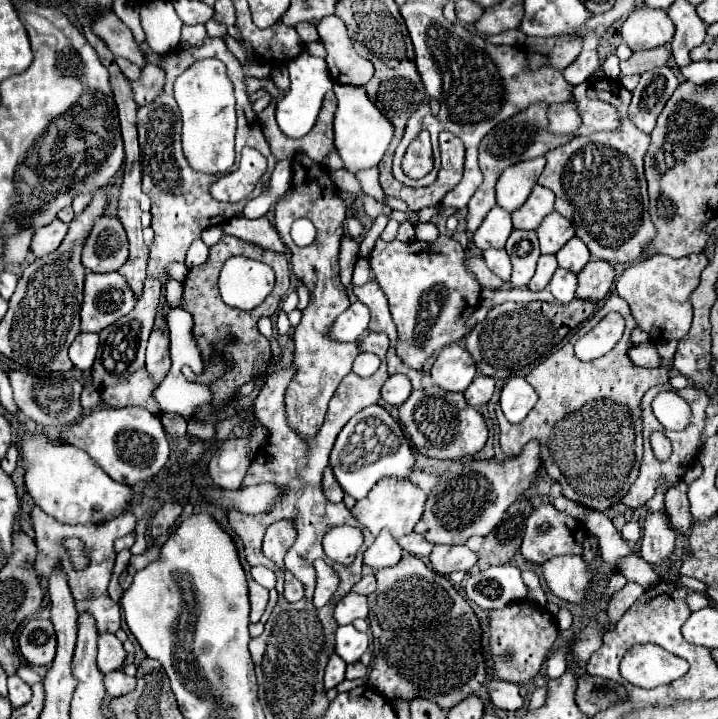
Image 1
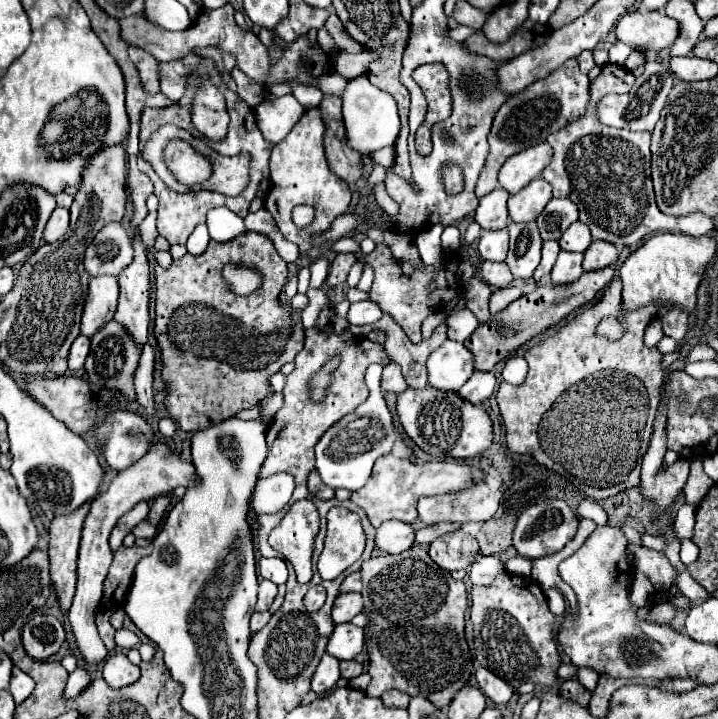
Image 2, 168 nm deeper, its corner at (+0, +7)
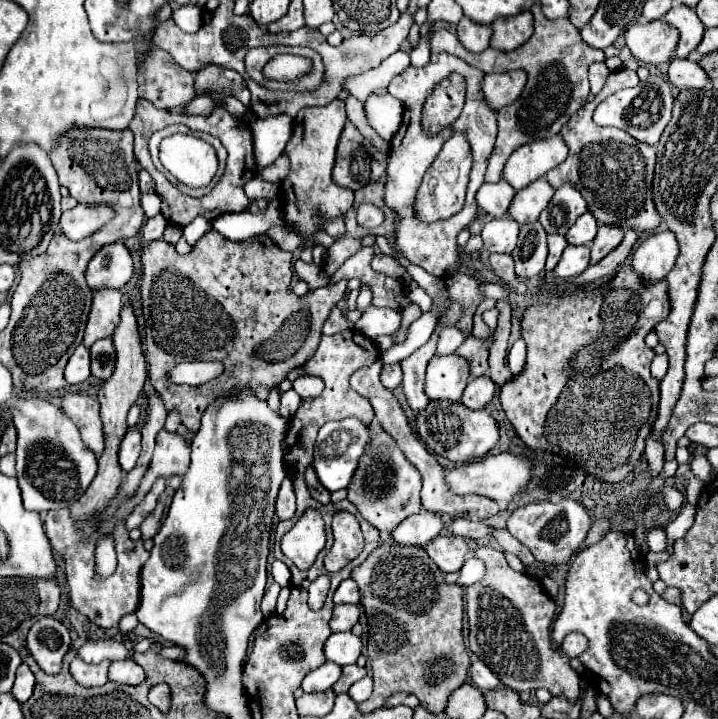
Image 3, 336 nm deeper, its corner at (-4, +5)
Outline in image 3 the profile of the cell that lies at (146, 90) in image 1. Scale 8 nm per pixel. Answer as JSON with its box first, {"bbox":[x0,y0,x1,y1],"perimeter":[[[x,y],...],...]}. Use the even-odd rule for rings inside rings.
{"bbox":[195,65,251,107],"perimeter":[[[211,65],[211,67],[197,71],[195,89],[197,91],[213,89],[213,91],[219,91],[225,95],[235,95],[245,107],[249,107],[249,103],[251,103],[251,93],[247,91],[243,77],[237,71],[231,71],[231,69],[219,67],[219,65]]]}

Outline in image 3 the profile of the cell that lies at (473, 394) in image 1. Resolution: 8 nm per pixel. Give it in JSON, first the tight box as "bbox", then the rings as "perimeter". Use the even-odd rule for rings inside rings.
{"bbox":[461,375,495,411],"perimeter":[[[483,375],[483,377],[477,377],[477,379],[469,381],[469,385],[463,391],[461,403],[467,409],[475,411],[475,409],[483,409],[485,405],[489,405],[493,395],[495,395],[495,383],[489,377]]]}

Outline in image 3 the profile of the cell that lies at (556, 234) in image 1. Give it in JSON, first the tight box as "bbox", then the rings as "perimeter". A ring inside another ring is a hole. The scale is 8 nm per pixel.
{"bbox":[539,183,587,235],"perimeter":[[[565,183],[559,187],[549,201],[549,205],[543,209],[539,221],[545,227],[547,233],[559,233],[565,235],[569,227],[587,211],[587,203],[583,195],[575,189],[573,183]]]}

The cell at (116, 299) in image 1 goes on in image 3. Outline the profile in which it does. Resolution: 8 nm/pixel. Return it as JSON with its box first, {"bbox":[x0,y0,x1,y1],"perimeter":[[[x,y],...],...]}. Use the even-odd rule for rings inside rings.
{"bbox":[83,291,121,347],"perimeter":[[[95,291],[93,293],[93,305],[89,313],[89,321],[85,327],[85,339],[83,345],[91,347],[97,339],[111,337],[115,327],[119,325],[119,313],[121,313],[121,291]]]}

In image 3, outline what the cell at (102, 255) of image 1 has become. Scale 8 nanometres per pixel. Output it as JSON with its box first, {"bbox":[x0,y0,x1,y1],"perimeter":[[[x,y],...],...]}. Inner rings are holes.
{"bbox":[87,243,133,289],"perimeter":[[[123,243],[99,249],[87,267],[87,285],[97,289],[121,289],[133,275],[133,259]]]}

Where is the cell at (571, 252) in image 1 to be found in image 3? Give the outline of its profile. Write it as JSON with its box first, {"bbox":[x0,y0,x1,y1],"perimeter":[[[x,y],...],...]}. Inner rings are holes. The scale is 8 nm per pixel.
{"bbox":[567,211,597,245],"perimeter":[[[585,211],[577,221],[575,225],[567,231],[567,241],[569,245],[585,245],[589,241],[593,241],[597,235],[597,221],[595,217],[591,215],[591,211]]]}

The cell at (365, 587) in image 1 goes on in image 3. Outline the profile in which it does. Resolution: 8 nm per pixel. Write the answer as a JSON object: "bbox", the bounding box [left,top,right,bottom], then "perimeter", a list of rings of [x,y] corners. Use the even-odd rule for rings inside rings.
{"bbox":[333,579,359,603],"perimeter":[[[345,579],[339,587],[337,587],[337,591],[335,591],[335,595],[333,595],[333,603],[359,603],[359,587],[357,587],[357,583],[353,581],[353,579]]]}

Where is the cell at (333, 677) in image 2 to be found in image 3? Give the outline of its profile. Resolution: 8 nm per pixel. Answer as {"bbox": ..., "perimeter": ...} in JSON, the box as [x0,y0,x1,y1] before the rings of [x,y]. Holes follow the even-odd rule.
{"bbox":[301,661,341,693],"perimeter":[[[327,661],[323,667],[311,671],[311,673],[303,679],[301,689],[303,689],[305,693],[313,693],[313,691],[327,691],[327,689],[331,689],[331,687],[337,683],[339,677],[341,677],[341,667],[339,667],[337,663]]]}

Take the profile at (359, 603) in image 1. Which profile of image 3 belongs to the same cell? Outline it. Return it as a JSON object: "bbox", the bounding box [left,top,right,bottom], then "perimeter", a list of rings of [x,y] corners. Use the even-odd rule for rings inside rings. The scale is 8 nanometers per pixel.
{"bbox":[329,605,359,633],"perimeter":[[[335,605],[329,627],[333,633],[351,631],[351,627],[359,621],[359,605]]]}

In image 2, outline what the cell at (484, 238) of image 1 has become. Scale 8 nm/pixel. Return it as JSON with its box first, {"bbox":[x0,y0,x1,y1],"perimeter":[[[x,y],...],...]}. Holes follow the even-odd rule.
{"bbox":[475,187,509,231],"perimeter":[[[497,187],[487,197],[483,197],[479,201],[475,221],[481,225],[483,231],[505,229],[507,227],[507,221],[509,221],[507,199],[509,199],[509,193],[501,187]]]}

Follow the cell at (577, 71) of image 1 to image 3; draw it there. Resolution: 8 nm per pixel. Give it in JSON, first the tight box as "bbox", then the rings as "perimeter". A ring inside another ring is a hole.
{"bbox":[589,63,611,95],"perimeter":[[[593,63],[593,65],[589,67],[589,81],[591,81],[591,93],[593,93],[593,95],[597,95],[597,93],[603,89],[609,73],[611,73],[611,71],[607,69],[605,63]]]}

